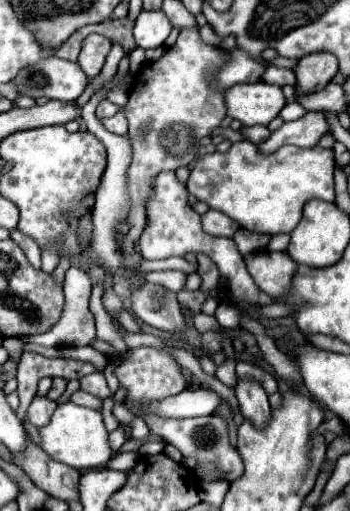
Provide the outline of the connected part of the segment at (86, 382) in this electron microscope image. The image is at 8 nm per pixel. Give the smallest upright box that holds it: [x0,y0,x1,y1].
[81,373,113,397]

